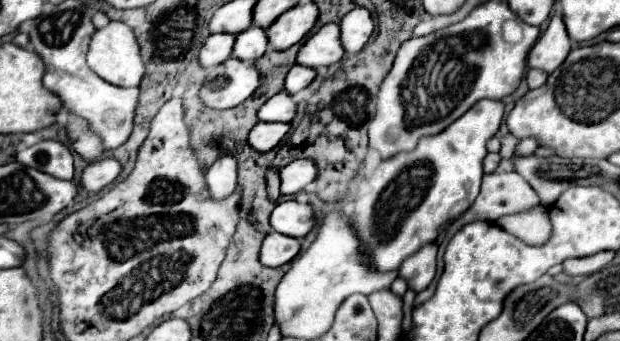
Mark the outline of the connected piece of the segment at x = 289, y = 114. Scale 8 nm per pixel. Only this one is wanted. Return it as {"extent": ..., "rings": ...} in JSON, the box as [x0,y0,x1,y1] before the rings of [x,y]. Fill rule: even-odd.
{"extent":[259,90,297,122],"rings":[[[283,90],[263,104],[263,108],[259,110],[259,120],[263,120],[263,122],[291,122],[295,118],[295,114],[297,114],[297,104]]]}

